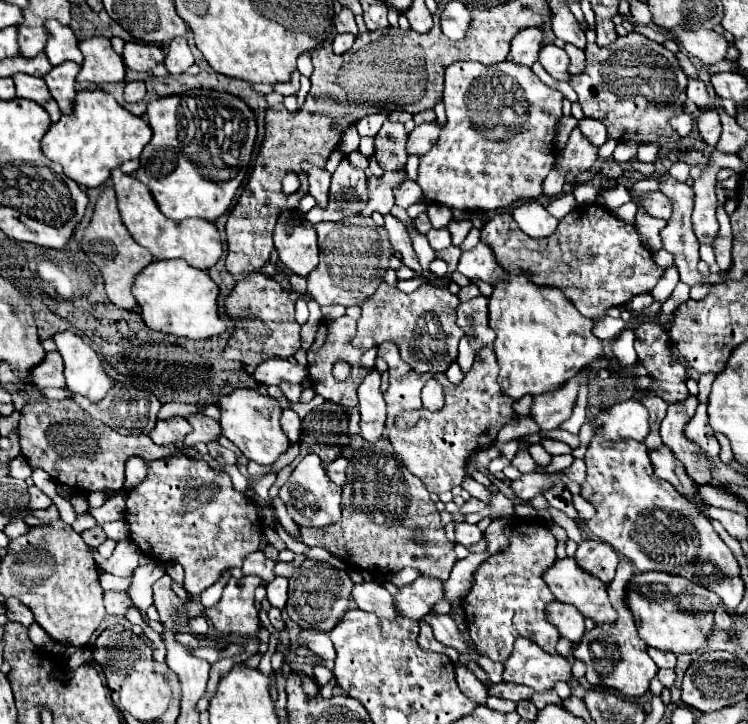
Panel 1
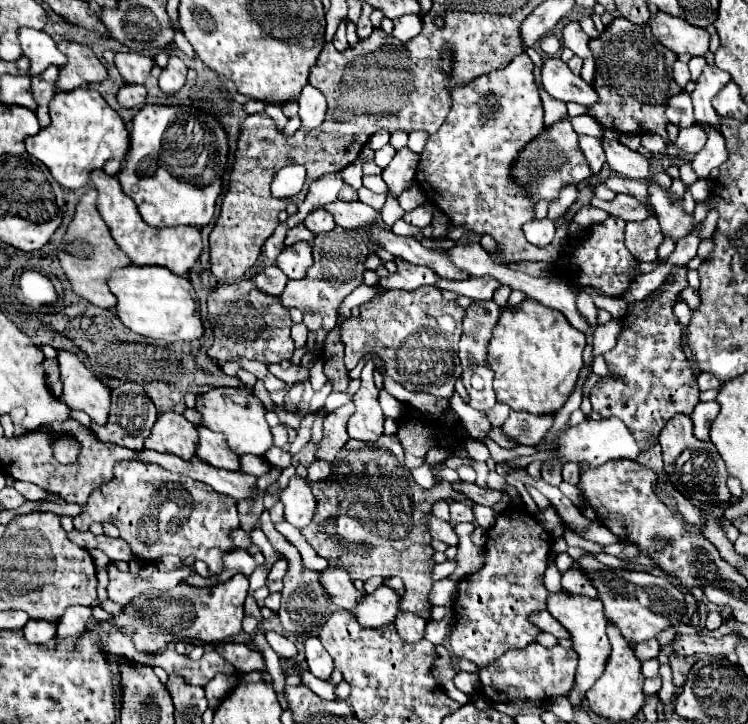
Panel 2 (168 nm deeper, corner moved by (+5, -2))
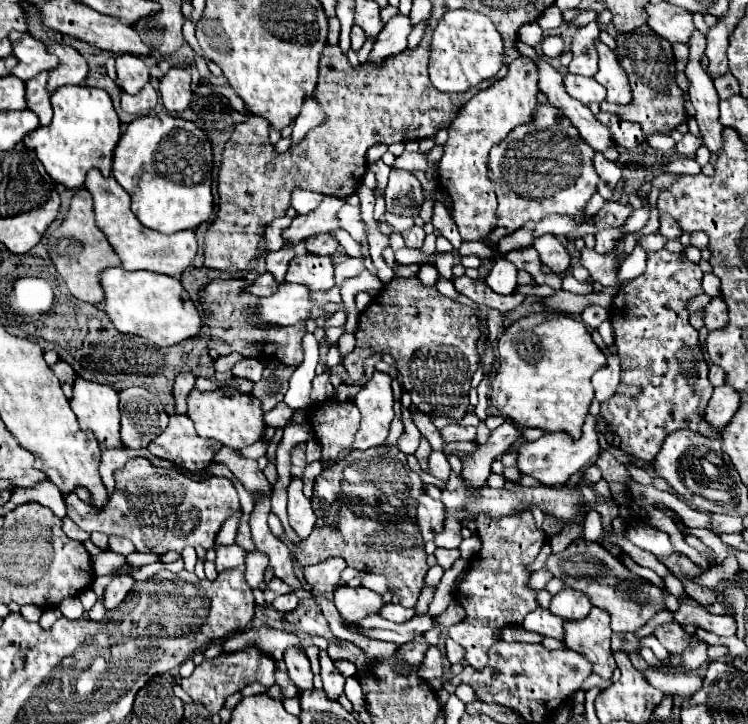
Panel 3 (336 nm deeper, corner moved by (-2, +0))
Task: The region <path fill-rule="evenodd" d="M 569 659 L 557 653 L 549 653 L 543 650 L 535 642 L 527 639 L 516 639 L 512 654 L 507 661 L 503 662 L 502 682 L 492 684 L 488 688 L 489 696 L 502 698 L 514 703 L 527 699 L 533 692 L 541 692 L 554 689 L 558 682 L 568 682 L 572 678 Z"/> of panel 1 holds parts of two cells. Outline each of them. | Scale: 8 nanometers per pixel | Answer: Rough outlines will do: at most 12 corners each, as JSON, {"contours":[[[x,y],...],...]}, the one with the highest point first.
{"contours":[[[516,639],[502,682],[537,692],[572,678],[569,659]],[[492,684],[489,696],[514,703],[532,696],[526,685]]]}

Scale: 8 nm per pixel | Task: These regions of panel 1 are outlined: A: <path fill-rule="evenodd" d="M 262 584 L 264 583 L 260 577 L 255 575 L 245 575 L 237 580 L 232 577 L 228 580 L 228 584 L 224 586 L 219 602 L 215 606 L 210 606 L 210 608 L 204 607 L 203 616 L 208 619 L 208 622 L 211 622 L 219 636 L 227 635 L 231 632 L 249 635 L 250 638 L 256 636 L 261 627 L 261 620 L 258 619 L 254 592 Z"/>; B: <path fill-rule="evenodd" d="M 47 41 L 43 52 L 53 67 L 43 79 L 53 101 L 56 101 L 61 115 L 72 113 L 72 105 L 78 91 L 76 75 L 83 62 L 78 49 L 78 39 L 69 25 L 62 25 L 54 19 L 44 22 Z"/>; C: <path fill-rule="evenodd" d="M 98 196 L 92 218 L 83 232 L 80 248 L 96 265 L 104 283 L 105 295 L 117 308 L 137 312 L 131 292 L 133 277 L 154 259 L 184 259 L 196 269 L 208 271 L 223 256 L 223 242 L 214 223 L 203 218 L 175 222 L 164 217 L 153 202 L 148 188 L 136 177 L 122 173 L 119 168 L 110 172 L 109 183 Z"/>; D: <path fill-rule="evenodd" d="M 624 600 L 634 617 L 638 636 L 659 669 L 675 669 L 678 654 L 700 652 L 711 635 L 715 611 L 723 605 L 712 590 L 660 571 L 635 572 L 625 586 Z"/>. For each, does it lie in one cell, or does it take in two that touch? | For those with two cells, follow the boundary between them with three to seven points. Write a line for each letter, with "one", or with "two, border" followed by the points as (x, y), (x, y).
A: one
B: two, border (79, 65), (75, 61), (65, 60), (53, 67)
C: two, border (109, 183), (115, 192), (120, 220), (127, 229), (127, 232), (154, 258)
D: two, border (647, 647), (670, 650), (676, 655)

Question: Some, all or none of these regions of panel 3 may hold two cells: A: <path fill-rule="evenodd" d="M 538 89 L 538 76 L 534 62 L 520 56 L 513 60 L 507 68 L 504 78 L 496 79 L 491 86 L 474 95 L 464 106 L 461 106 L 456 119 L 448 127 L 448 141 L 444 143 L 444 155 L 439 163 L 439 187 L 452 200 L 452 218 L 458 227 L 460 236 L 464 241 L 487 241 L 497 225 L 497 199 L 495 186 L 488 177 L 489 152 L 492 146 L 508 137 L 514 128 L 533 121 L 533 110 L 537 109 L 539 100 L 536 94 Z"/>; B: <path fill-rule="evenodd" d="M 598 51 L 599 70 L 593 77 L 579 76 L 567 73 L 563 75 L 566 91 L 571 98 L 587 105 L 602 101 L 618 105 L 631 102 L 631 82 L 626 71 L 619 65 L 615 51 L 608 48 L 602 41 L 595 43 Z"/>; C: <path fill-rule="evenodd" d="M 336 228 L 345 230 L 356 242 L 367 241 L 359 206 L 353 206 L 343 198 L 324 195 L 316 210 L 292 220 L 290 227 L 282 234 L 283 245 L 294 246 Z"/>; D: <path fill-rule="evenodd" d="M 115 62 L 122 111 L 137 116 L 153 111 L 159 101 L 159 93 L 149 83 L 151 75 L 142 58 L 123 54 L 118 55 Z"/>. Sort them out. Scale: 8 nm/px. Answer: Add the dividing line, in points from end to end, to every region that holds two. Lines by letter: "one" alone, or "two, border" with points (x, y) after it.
A: one
B: two, border (593, 76), (605, 89), (605, 100)
C: two, border (346, 202), (336, 213), (339, 227)
D: two, border (148, 83), (135, 93), (121, 93)

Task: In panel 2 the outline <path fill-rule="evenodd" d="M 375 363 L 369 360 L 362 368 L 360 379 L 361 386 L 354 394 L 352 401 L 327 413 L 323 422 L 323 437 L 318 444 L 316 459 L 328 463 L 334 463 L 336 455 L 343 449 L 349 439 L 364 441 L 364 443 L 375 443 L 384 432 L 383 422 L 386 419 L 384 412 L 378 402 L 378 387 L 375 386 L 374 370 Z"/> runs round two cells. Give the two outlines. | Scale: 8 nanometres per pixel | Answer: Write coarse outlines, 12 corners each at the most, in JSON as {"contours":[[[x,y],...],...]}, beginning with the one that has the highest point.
{"contours":[[[375,363],[362,368],[347,424],[350,439],[375,443],[386,419],[378,402]],[[353,402],[327,413],[316,459],[334,463],[350,439]]]}

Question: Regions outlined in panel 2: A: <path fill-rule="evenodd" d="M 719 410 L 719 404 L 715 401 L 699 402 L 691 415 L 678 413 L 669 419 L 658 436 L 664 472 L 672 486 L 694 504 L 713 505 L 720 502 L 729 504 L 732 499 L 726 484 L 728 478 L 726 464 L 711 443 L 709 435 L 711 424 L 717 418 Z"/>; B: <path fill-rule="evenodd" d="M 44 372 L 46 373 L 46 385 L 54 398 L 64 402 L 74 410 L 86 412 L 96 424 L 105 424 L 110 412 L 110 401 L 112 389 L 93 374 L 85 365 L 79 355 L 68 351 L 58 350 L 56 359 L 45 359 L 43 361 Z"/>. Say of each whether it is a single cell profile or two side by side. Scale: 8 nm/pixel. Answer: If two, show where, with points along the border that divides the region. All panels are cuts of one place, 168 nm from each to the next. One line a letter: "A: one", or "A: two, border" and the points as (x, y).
A: two, border (690, 415), (692, 433), (698, 439), (709, 441)
B: two, border (56, 359), (61, 383), (61, 392), (58, 399)

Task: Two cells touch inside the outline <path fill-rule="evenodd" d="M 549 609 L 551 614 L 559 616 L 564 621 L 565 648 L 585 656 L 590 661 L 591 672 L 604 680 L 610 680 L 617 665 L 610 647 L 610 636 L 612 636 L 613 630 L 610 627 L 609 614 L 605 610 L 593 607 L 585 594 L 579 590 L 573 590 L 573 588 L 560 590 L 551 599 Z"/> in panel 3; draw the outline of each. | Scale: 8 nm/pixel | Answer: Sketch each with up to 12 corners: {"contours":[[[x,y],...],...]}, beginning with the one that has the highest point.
{"contours":[[[573,588],[560,590],[550,612],[565,621],[586,618],[590,599]],[[592,607],[565,621],[565,648],[610,680],[617,665],[609,614]]]}

